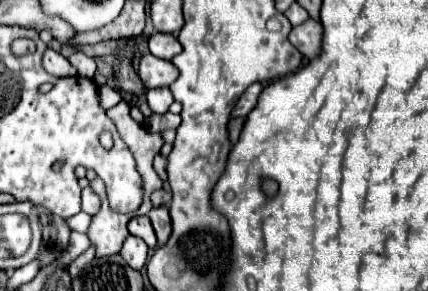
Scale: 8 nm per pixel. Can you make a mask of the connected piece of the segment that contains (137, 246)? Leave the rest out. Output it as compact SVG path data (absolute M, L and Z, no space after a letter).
M129 236L125 242L123 242L123 248L121 248L121 256L125 258L125 262L135 268L135 270L141 270L147 262L147 244L137 238L137 236Z

